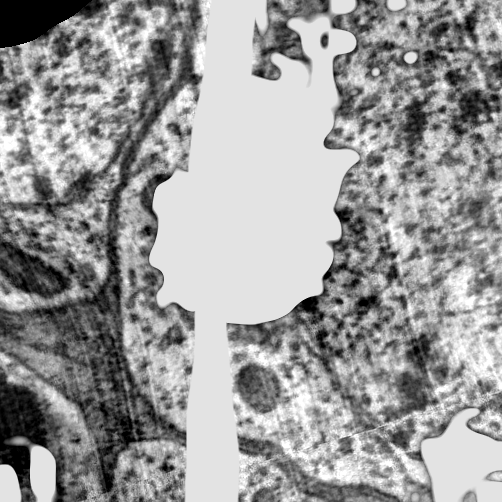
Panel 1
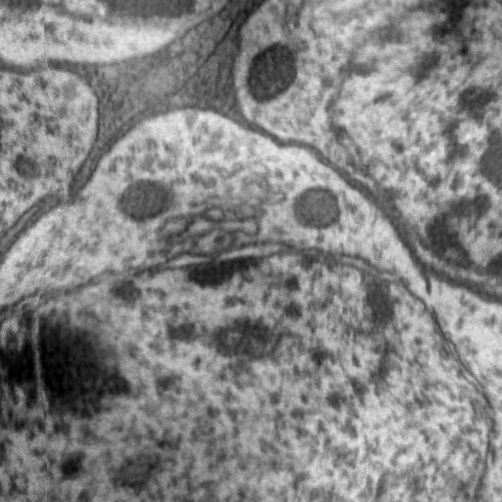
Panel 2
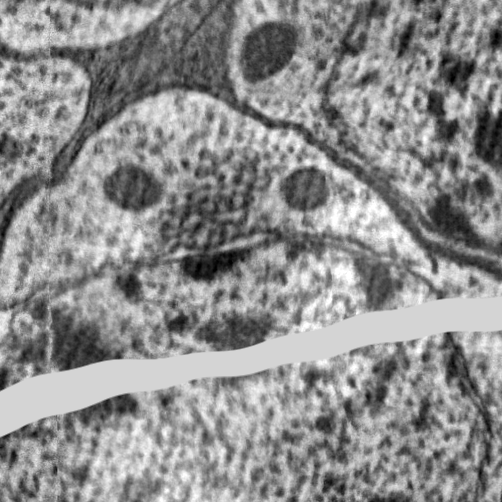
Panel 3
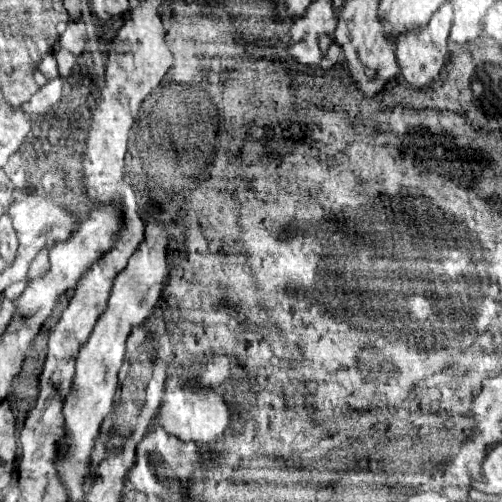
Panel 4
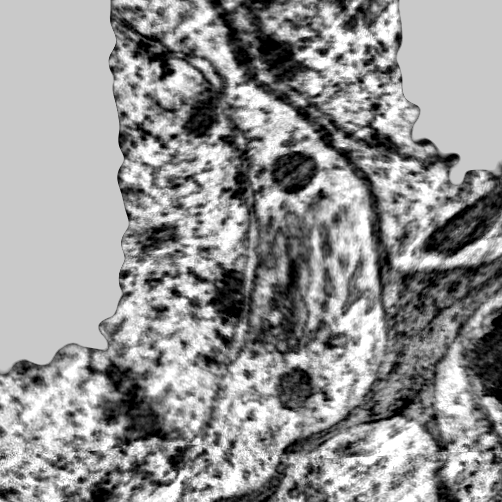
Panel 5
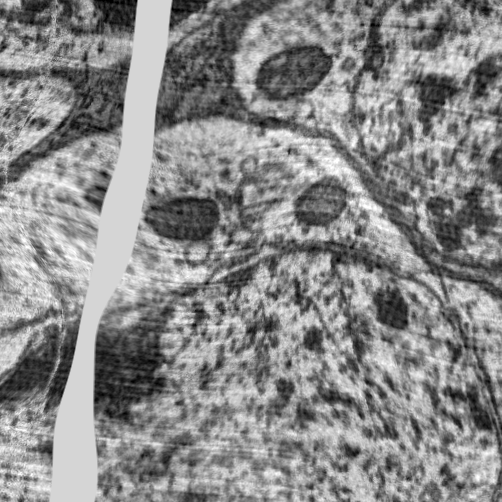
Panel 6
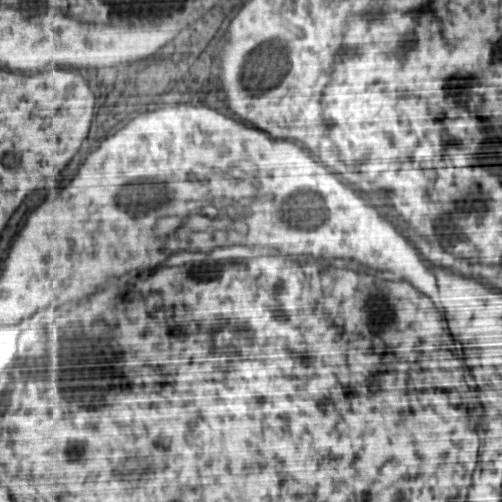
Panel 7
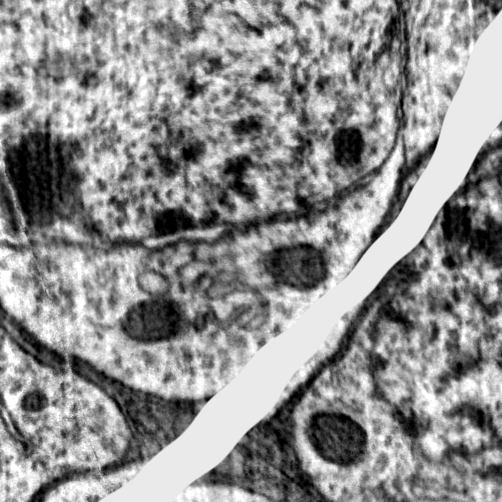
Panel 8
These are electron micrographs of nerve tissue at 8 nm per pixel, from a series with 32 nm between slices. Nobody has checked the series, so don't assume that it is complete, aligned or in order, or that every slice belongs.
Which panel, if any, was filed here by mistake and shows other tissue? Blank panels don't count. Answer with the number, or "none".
4

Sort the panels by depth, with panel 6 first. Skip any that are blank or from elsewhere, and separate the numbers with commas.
6, 8, 7, 2, 3, 5, 1

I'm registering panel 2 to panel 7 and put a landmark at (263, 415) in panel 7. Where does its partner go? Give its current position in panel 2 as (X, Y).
(277, 413)

